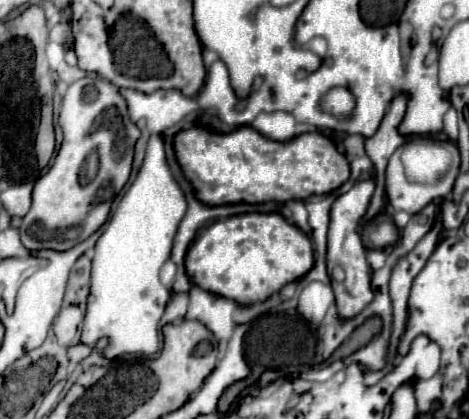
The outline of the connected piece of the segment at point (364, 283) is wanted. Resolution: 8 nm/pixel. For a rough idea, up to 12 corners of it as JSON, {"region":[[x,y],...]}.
{"region":[[359,181],[331,207],[327,269],[337,315],[353,319],[371,301],[359,219],[375,183]]}

